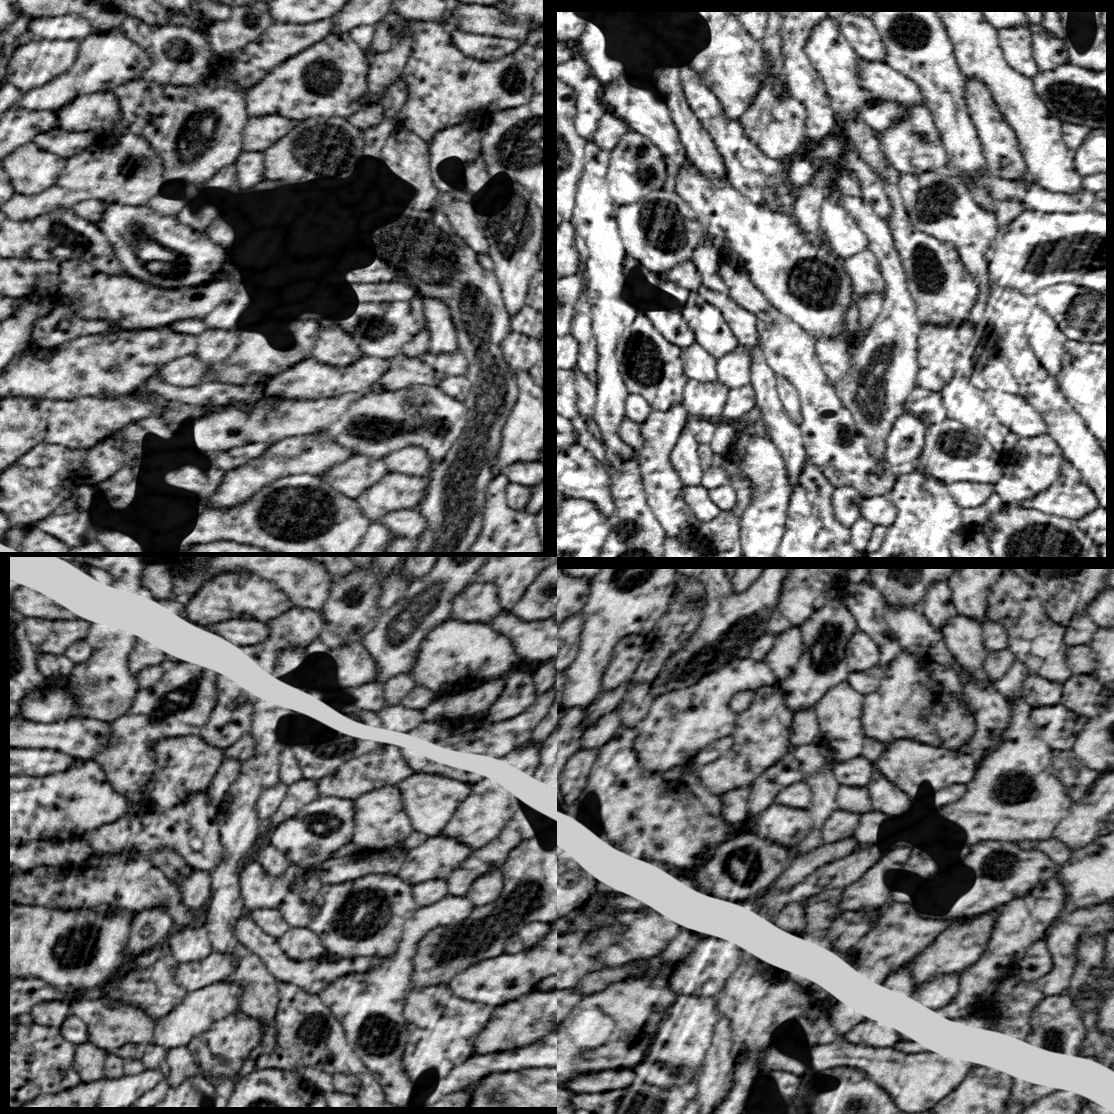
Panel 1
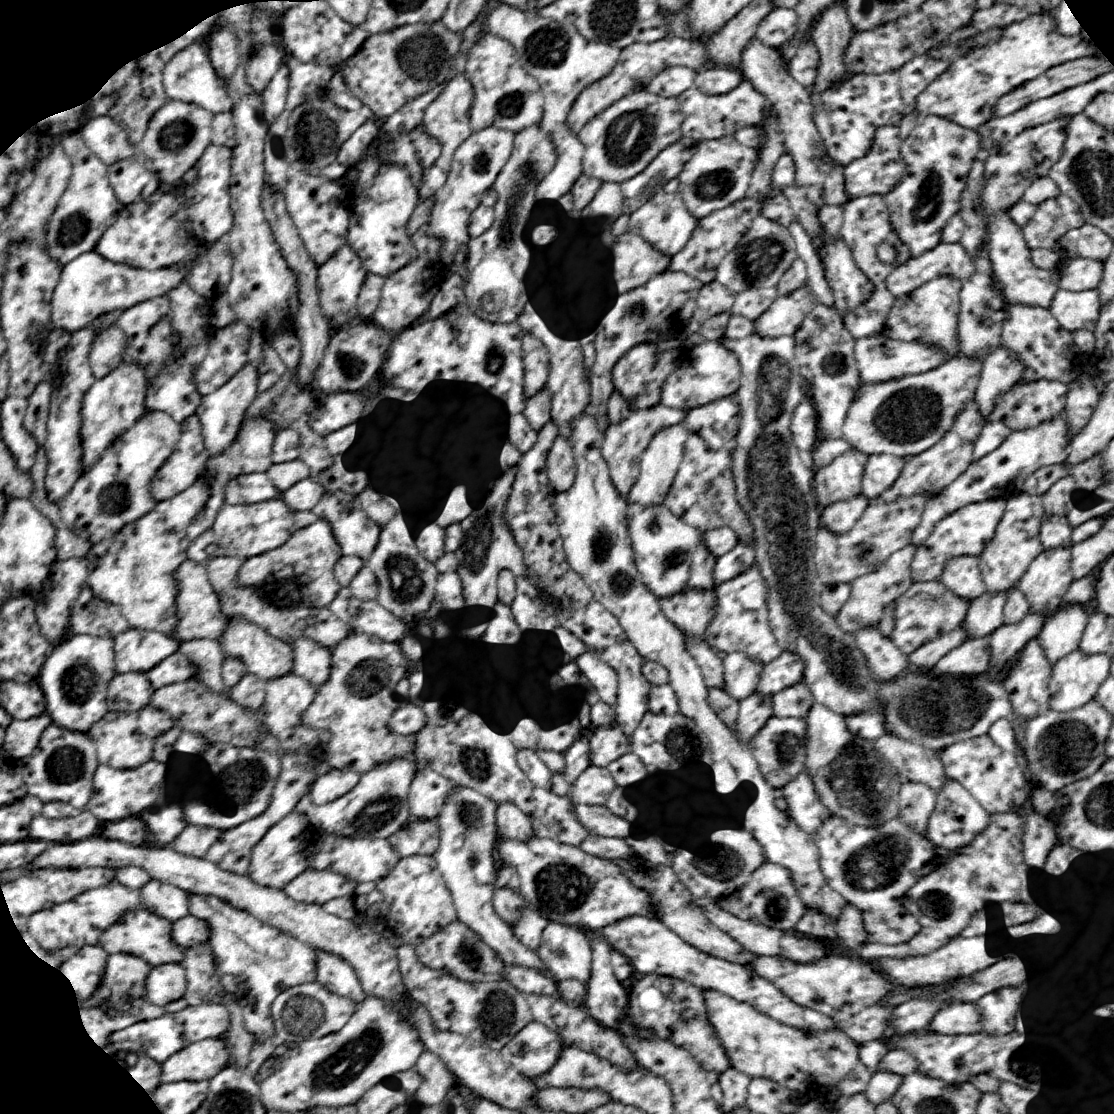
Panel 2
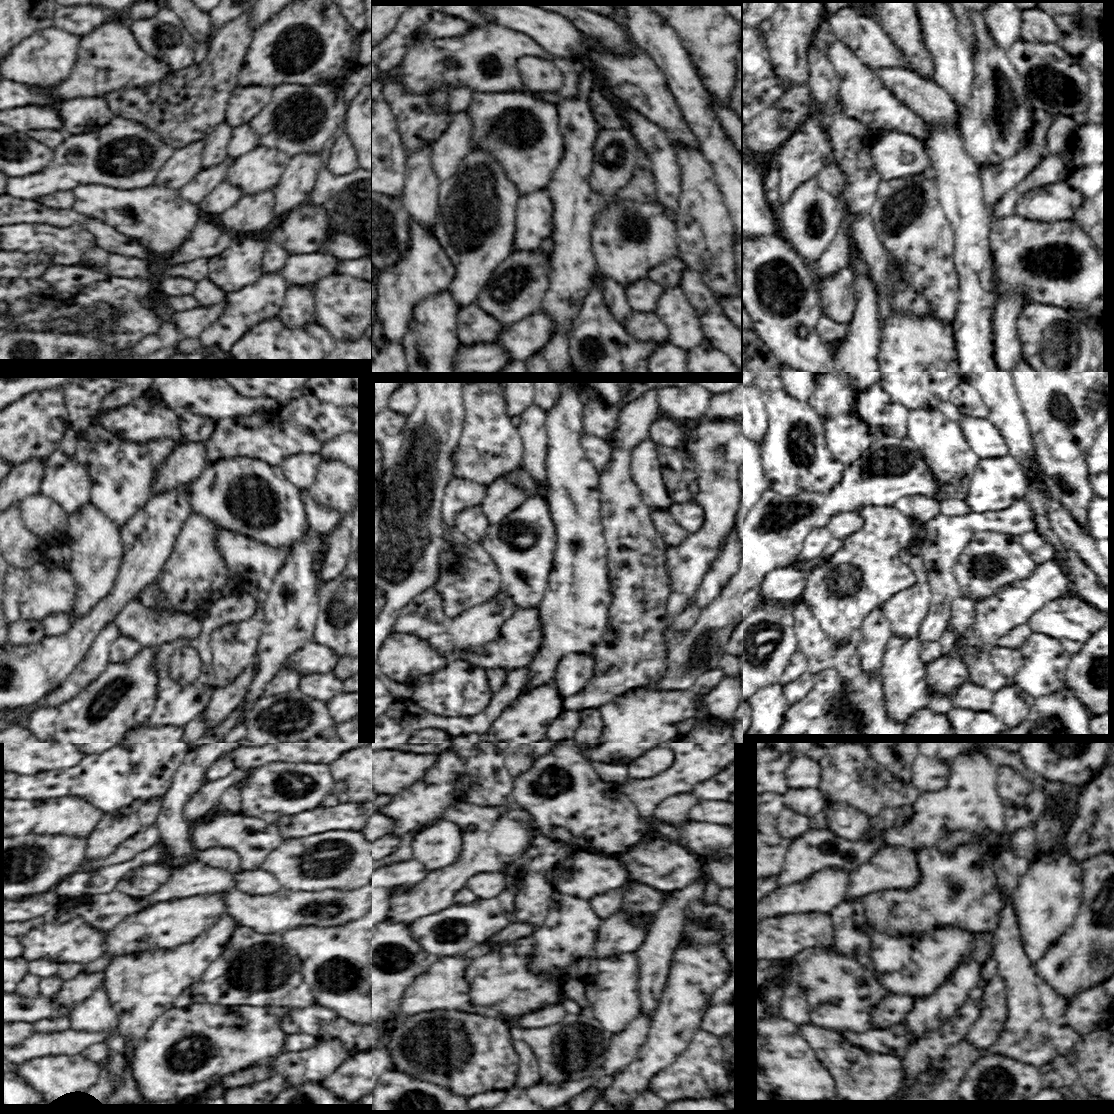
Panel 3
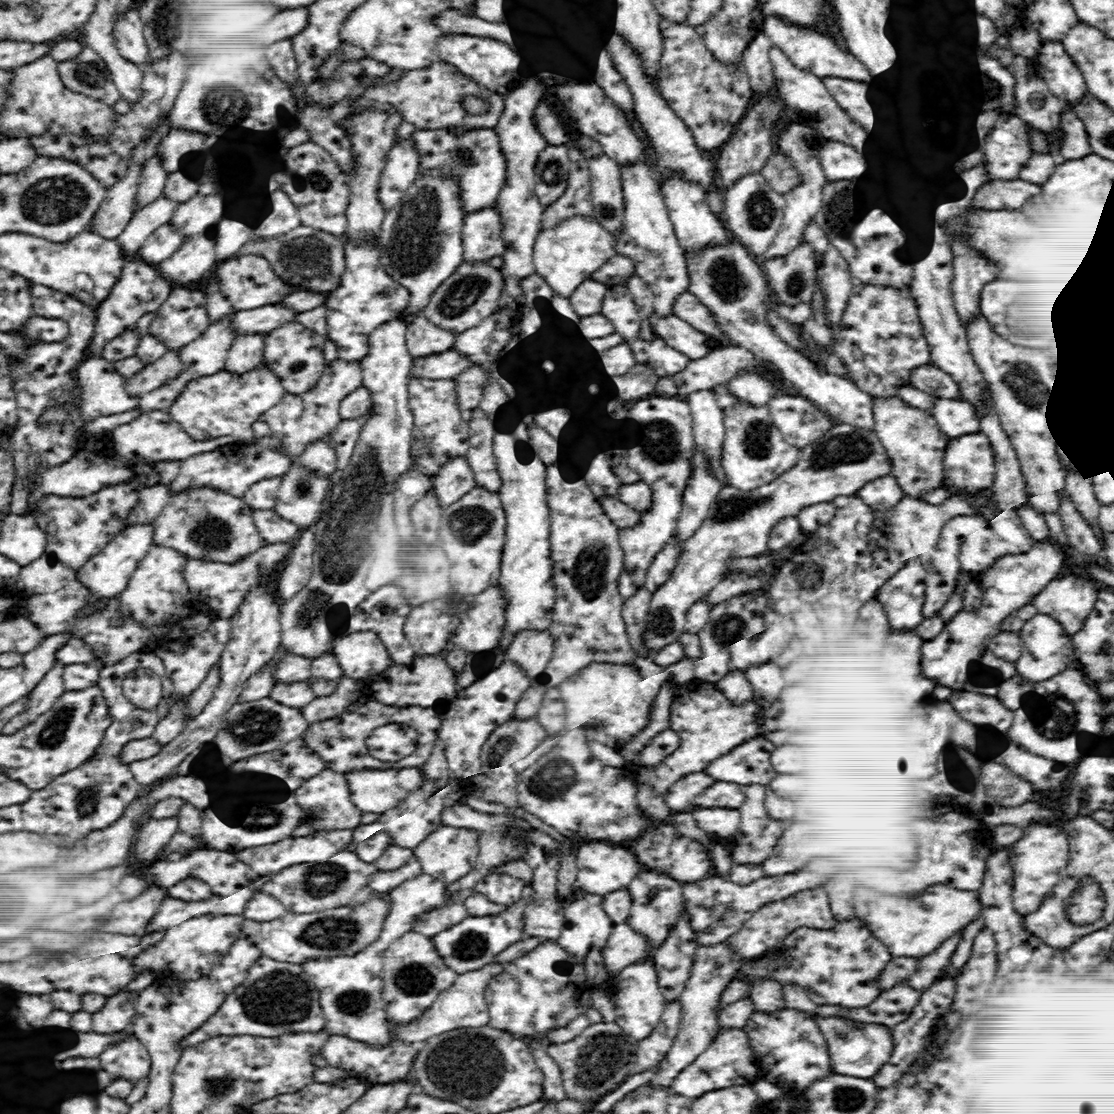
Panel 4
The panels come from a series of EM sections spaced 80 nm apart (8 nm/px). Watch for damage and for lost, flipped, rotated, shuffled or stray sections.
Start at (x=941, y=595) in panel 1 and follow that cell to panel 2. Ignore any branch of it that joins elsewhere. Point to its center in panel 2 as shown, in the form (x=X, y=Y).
(x=312, y=662)

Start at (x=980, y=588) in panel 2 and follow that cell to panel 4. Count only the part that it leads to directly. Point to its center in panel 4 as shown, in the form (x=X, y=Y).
(x=245, y=353)

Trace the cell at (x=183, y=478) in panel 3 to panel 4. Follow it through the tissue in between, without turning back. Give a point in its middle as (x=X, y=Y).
(x=152, y=500)

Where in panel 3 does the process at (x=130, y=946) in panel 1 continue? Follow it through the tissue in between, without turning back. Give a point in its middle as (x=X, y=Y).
(x=115, y=828)

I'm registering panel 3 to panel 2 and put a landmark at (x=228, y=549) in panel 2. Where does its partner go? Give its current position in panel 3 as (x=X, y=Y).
(x=885, y=767)

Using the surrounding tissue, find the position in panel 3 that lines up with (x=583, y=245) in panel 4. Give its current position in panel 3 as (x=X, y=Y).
(x=645, y=239)

